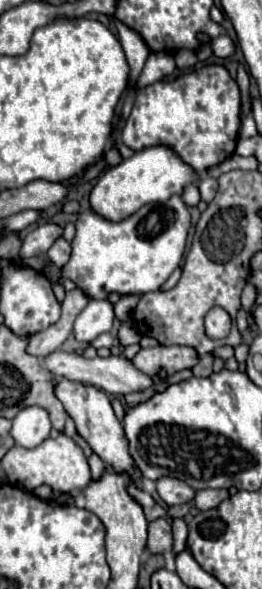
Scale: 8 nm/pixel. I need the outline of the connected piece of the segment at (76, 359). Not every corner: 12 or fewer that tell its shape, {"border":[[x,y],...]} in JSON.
{"border":[[55,351],[55,377],[127,395],[151,385],[129,359]]}

